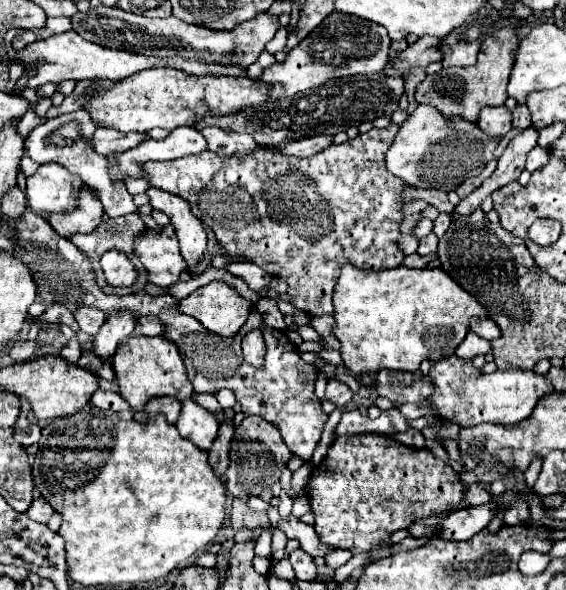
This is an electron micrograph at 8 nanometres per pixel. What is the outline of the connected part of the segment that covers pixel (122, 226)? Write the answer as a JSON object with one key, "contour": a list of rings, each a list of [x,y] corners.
{"contour":[[[139,213],[127,215],[127,217],[117,217],[117,219],[109,219],[105,223],[99,225],[97,231],[89,233],[89,235],[71,235],[71,243],[75,243],[75,247],[79,247],[79,251],[83,251],[91,263],[95,263],[95,275],[97,275],[97,283],[101,283],[101,269],[99,269],[99,259],[105,251],[109,249],[121,249],[129,255],[129,259],[135,263],[135,267],[139,269],[139,281],[131,287],[125,289],[125,293],[137,289],[143,291],[148,283],[147,269],[143,267],[143,263],[139,263],[139,257],[133,257],[133,245],[135,245],[135,237],[143,235],[143,221],[139,217]]]}

